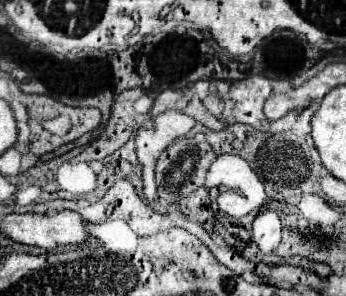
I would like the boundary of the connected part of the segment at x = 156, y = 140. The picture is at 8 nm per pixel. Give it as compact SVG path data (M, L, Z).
M168 111L152 117L150 127L142 127L136 137L136 149L138 149L138 159L144 167L142 179L144 179L144 197L148 201L156 199L156 183L154 183L154 165L158 155L164 151L164 147L173 141L178 135L180 123L184 121L184 113L178 111Z

